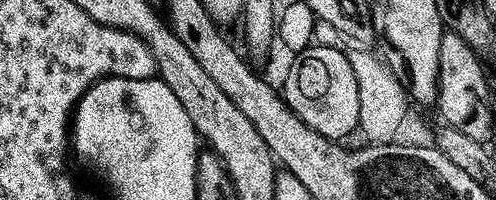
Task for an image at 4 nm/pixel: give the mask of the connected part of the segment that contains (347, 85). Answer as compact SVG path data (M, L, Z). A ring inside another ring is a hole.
M312 45L294 56L291 68L287 71L287 80L281 86L282 94L288 105L309 125L321 133L327 139L336 141L346 140L346 135L356 134L359 126L359 110L361 109L361 97L357 97L357 77L353 77L353 65L349 65L347 54L337 49Z

